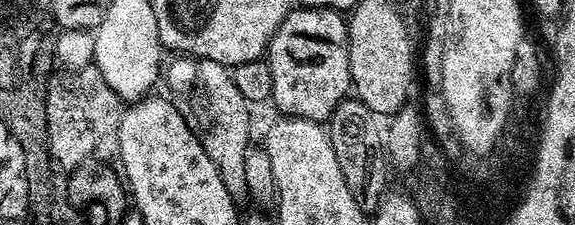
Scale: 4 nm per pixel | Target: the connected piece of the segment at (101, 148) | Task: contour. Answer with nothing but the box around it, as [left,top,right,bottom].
[46,65,123,201]

